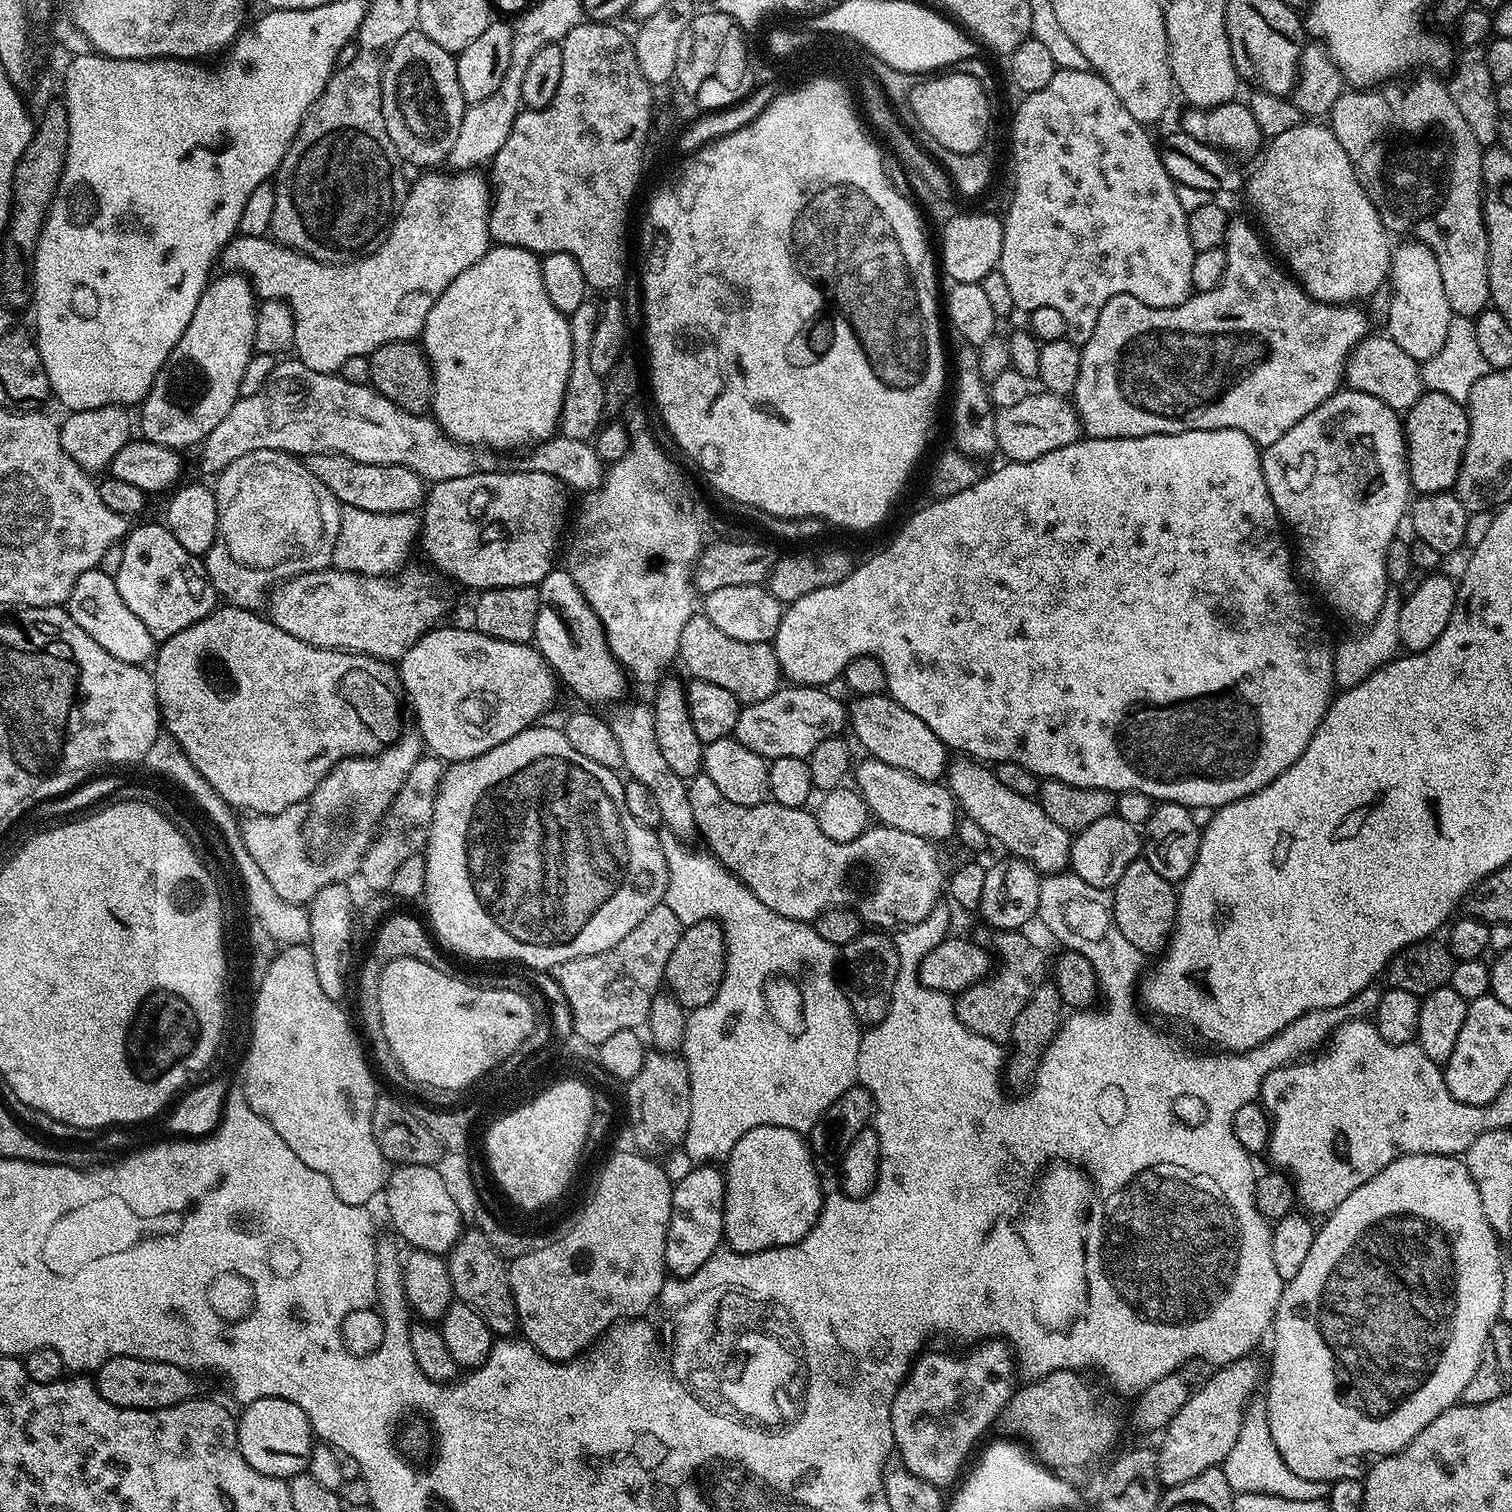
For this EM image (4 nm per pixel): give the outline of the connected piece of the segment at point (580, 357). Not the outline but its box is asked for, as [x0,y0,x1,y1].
[559,298,605,441]

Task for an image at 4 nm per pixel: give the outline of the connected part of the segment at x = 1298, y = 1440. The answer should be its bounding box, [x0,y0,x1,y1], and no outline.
[1266,1154,1506,1482]

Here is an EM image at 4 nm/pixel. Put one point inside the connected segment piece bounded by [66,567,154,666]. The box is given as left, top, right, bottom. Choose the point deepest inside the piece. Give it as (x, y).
(95, 604)

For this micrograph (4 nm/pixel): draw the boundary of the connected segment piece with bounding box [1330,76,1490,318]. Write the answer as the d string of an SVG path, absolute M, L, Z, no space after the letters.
M1420 76L1417 80L1405 79L1403 82L1385 82L1379 86L1373 86L1363 90L1345 90L1340 93L1338 102L1334 102L1330 113L1330 127L1332 132L1338 138L1338 142L1342 142L1342 150L1346 150L1346 158L1350 158L1350 166L1354 166L1354 174L1358 178L1358 182L1362 186L1362 190L1366 190L1366 194L1370 198L1370 202L1374 206L1374 210L1378 210L1378 218L1383 222L1385 228L1389 233L1396 234L1396 232L1408 232L1404 234L1411 234L1415 239L1419 240L1421 244L1427 244L1428 248L1434 254L1434 258L1438 258L1438 266L1442 270L1442 286L1446 290L1446 302L1450 302L1453 313L1458 316L1477 317L1485 308L1489 307L1490 301L1488 295L1490 294L1490 286L1488 285L1488 239L1486 238L1486 230L1484 229L1484 210L1482 207L1482 185L1480 183L1480 158L1482 155L1482 147L1474 136L1473 131L1470 130L1469 123L1462 118L1461 111L1455 106L1454 99L1448 93L1448 85L1442 79L1435 80L1432 76Z

